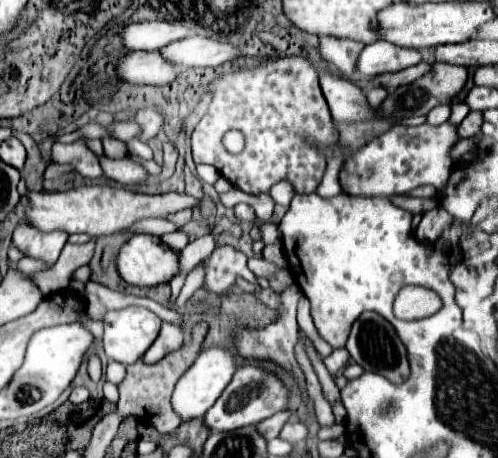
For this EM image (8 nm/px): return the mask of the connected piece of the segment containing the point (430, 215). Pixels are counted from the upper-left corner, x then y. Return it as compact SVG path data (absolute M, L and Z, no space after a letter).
M437 206L423 214L423 218L415 230L415 236L421 242L433 242L433 240L437 240L441 230L445 230L445 224L451 224L451 218L449 218L449 214L445 214L443 208Z

